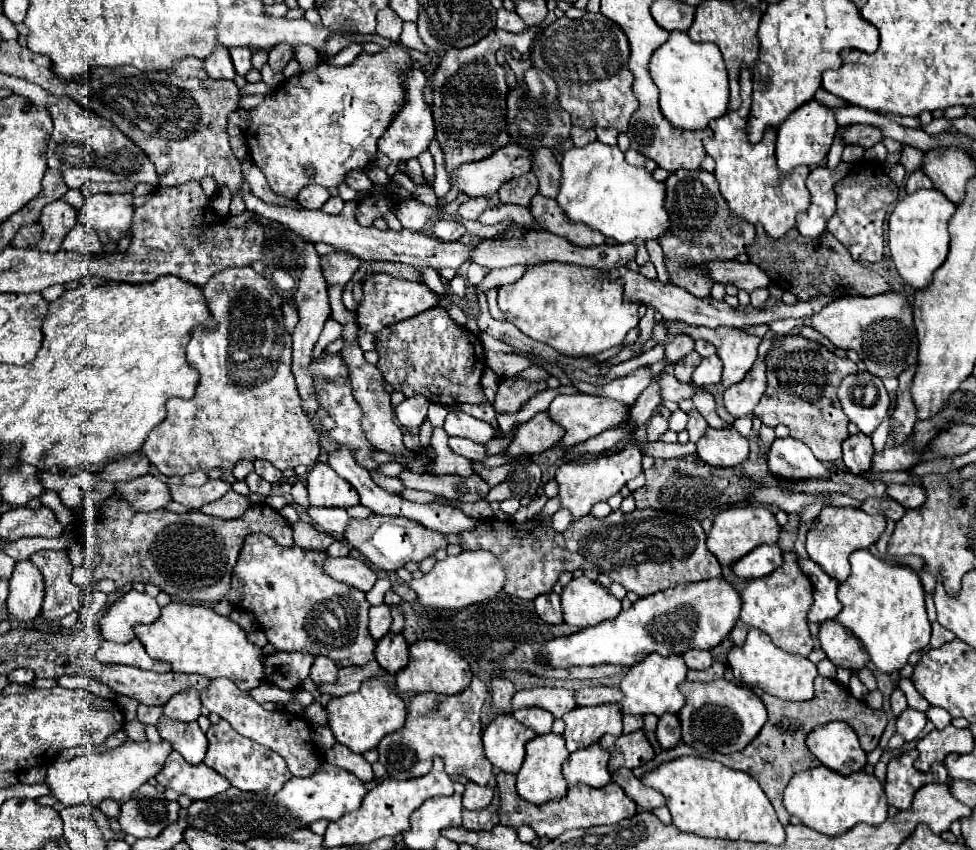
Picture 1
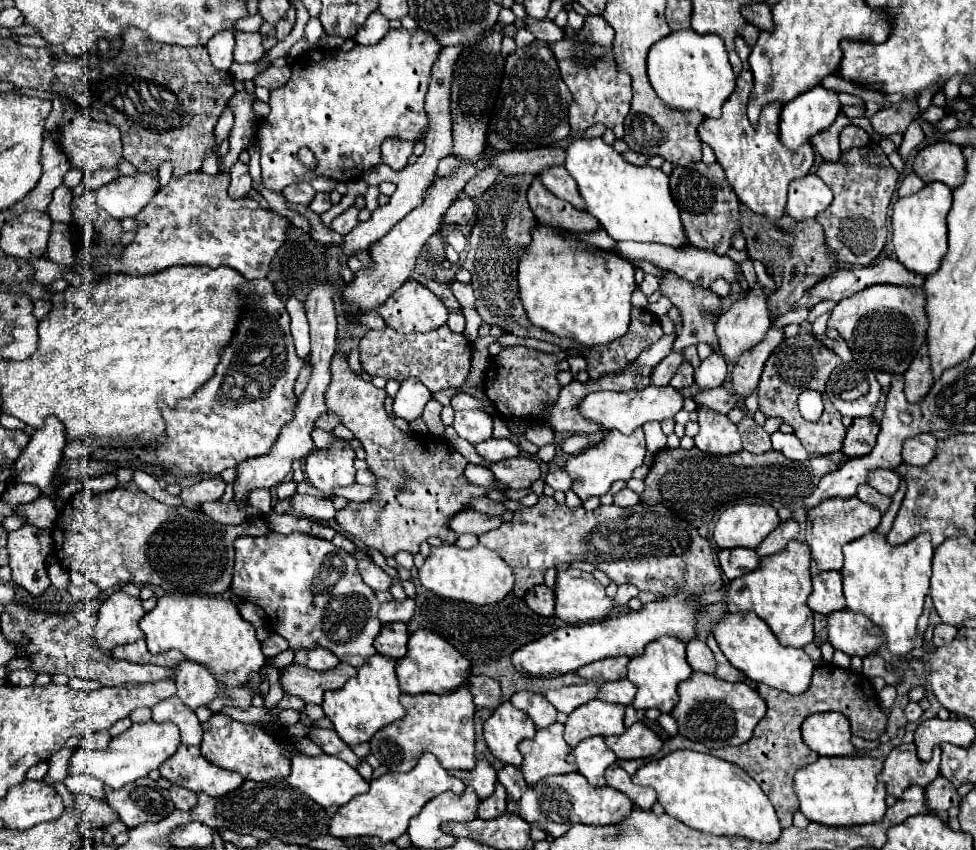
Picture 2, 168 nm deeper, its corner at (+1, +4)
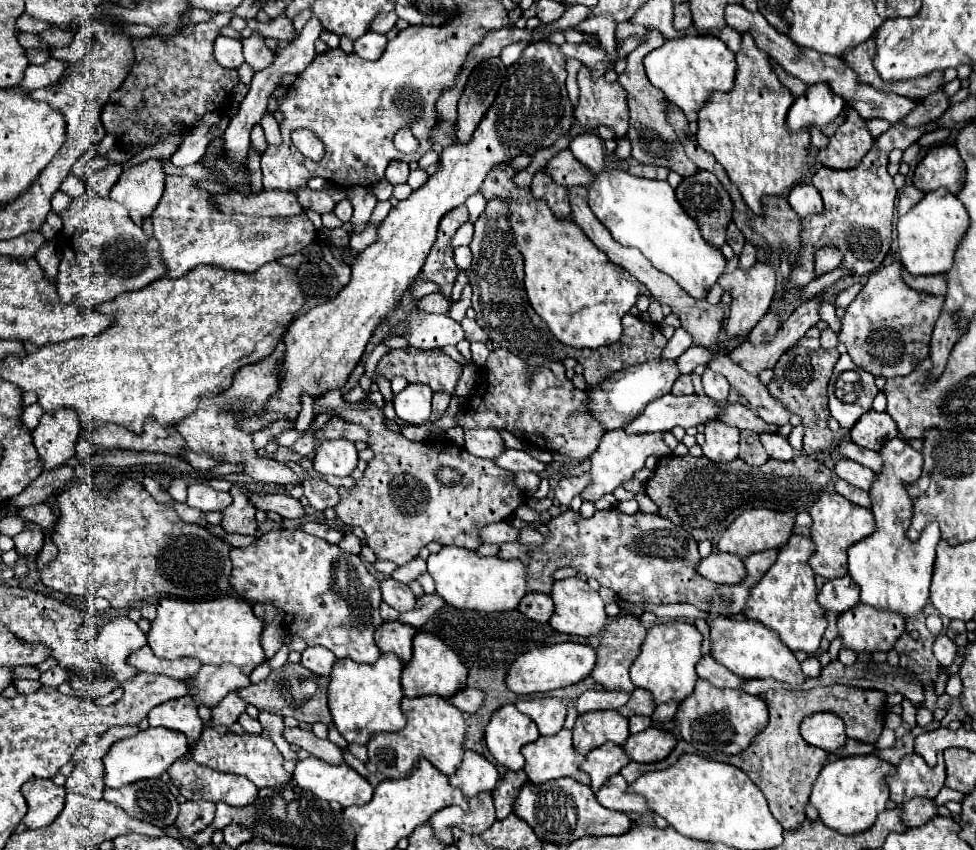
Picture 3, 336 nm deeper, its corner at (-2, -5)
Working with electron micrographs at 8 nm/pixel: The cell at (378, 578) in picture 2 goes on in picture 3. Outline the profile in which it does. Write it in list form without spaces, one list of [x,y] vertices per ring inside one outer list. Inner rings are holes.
[[[389,577],[389,579],[383,579],[379,587],[381,587],[383,601],[387,605],[391,605],[393,609],[397,609],[399,613],[409,611],[409,609],[415,607],[415,595],[411,593],[409,585],[403,585],[403,583]]]

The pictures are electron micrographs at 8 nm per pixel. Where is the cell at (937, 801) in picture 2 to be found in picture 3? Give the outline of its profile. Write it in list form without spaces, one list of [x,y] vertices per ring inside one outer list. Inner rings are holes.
[[[915,797],[915,799],[911,799],[909,803],[903,805],[903,821],[909,827],[925,825],[935,815],[937,815],[937,803],[935,803],[935,799]]]

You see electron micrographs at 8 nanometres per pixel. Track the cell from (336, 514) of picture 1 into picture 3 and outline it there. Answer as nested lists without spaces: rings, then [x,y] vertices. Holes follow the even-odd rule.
[[[251,493],[251,503],[257,509],[263,511],[275,511],[279,513],[283,519],[303,519],[305,517],[305,507],[293,499],[291,495],[263,495],[263,493]]]

